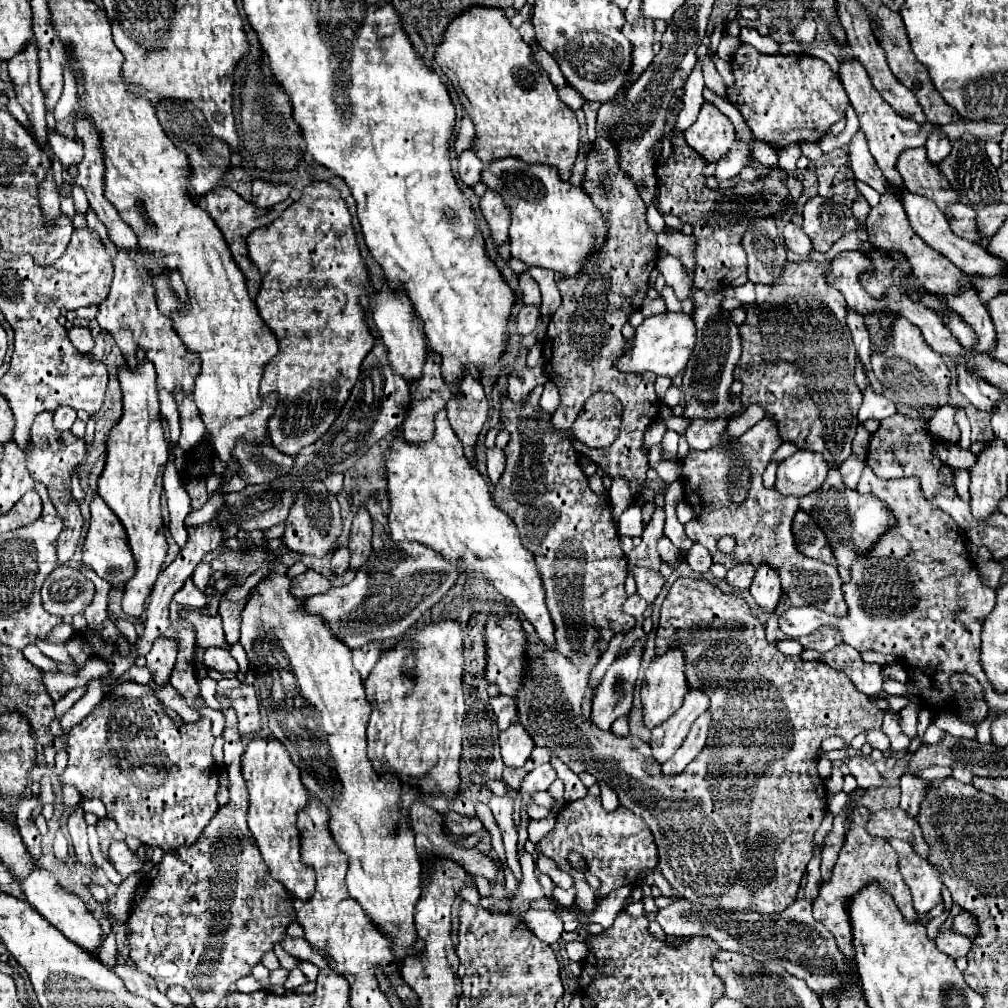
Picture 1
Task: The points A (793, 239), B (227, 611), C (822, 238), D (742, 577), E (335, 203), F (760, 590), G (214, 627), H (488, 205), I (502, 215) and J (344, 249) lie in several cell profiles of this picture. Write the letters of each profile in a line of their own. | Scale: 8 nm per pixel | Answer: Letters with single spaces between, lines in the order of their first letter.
A
B
C
D
E J
F
G
H I

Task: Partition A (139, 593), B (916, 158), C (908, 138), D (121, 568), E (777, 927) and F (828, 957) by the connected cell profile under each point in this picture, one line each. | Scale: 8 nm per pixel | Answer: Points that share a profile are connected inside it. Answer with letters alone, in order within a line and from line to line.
A
B
C
D
E F

